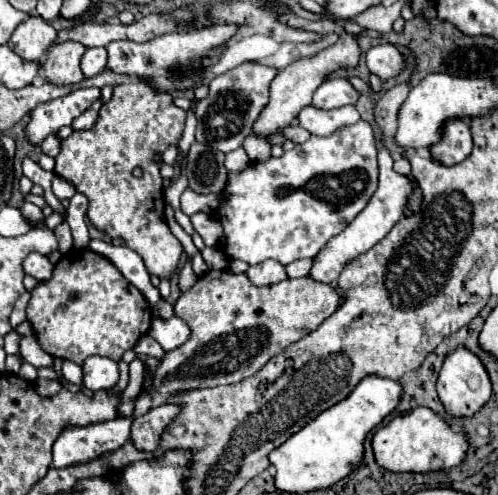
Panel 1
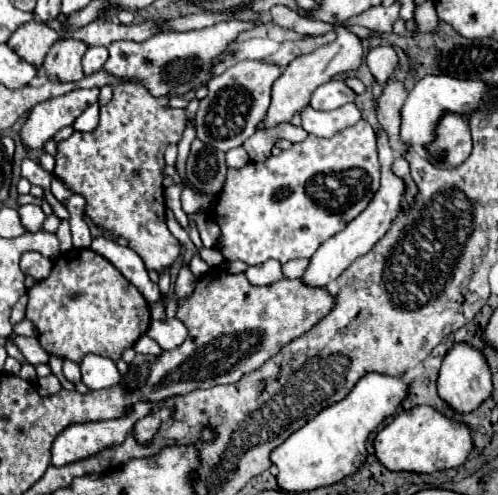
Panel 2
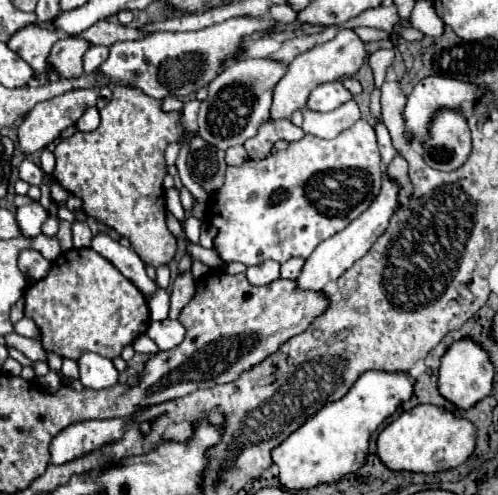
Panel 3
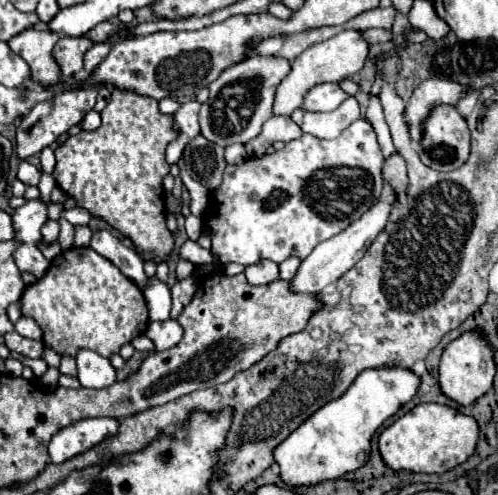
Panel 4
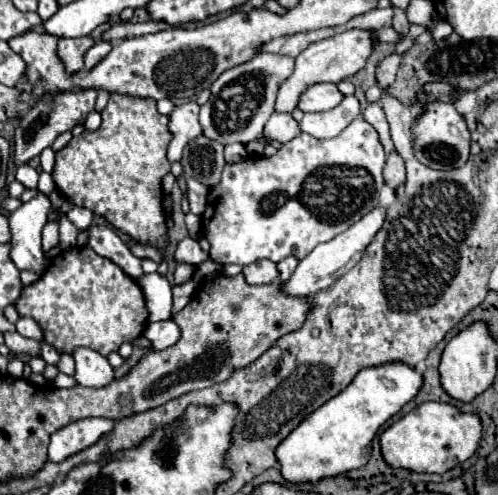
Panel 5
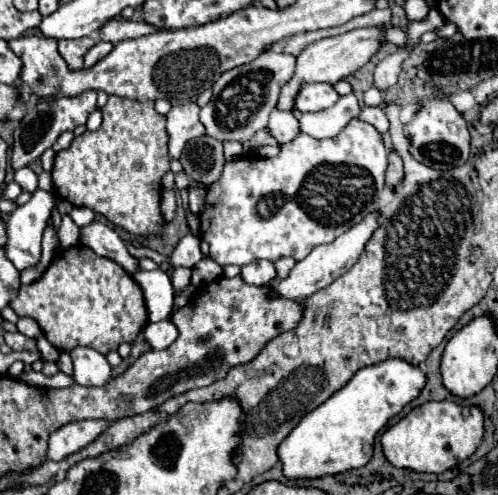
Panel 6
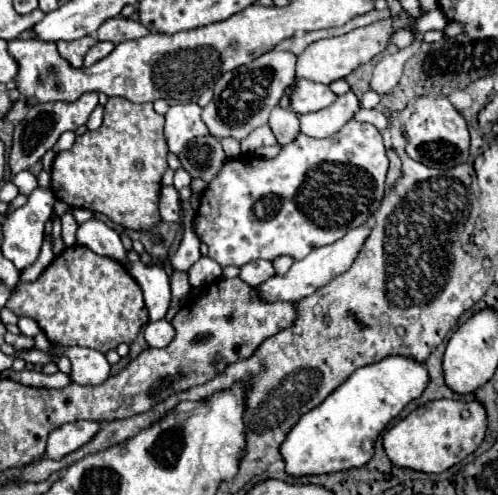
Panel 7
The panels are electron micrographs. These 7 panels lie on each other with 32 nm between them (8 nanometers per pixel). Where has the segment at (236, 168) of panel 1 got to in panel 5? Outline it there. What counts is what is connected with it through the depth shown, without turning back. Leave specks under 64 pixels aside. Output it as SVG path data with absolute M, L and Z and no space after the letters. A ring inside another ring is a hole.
M228 144L224 148L224 156L226 156L226 162L234 164L234 162L240 162L244 160L248 154L246 154L246 148L242 144Z

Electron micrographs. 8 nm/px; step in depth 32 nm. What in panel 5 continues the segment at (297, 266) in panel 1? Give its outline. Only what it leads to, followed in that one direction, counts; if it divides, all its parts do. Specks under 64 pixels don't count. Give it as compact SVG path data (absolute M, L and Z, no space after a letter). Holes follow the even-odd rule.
M290 256L290 258L284 258L282 262L278 262L278 272L280 272L280 280L290 280L290 276L292 276L292 272L296 270L296 266L298 266L298 260L294 258L294 256Z

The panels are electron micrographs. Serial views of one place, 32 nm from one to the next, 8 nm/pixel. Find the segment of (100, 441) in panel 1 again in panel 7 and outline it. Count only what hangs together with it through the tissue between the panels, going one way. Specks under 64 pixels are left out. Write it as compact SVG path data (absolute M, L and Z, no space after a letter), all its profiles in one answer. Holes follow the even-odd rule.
M80 420L80 422L70 422L70 424L56 428L48 436L46 456L50 460L60 460L66 454L82 448L98 434L100 426L102 426L102 422L96 422L96 420Z

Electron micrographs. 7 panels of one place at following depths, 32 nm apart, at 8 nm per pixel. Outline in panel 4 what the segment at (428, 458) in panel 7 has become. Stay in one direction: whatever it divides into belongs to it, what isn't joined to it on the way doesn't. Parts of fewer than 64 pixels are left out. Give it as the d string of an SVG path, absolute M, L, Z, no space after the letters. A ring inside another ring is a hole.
M418 404L408 414L392 422L378 438L380 456L392 470L436 472L442 474L466 462L478 442L478 424L474 418L440 404Z

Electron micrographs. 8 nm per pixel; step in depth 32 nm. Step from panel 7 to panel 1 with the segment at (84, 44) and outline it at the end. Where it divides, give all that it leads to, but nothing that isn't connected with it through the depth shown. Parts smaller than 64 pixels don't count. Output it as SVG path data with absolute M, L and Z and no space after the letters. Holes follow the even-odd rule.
M62 42L50 48L48 60L42 64L44 78L56 86L70 86L84 80L80 70L80 58L84 54L84 46L80 42Z

